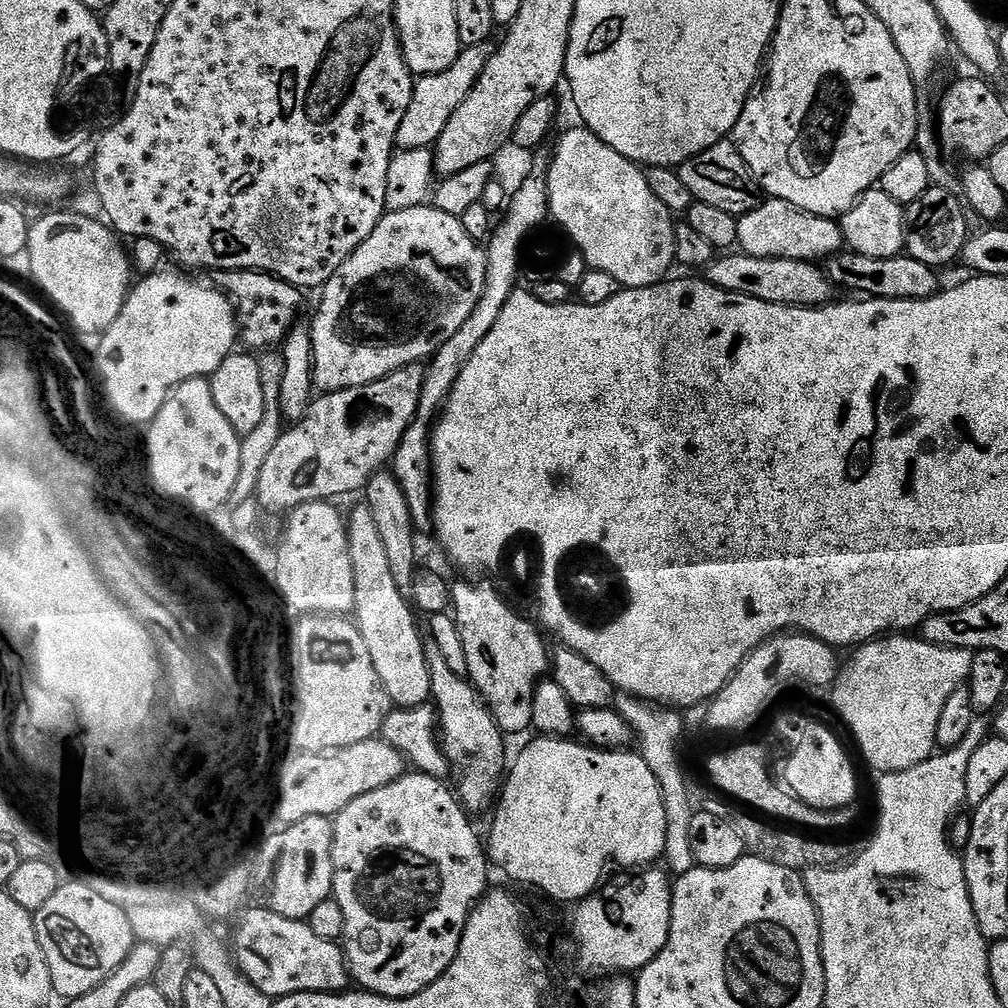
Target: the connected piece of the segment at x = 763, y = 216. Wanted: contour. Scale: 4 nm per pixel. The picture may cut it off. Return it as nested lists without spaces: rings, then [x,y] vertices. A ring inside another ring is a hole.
[[[765,199],[760,207],[738,220],[738,248],[745,256],[820,262],[844,247],[844,230],[835,219],[804,212],[784,200]]]

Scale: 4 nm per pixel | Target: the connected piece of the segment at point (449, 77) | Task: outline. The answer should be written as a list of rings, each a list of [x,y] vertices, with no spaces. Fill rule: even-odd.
[[[489,42],[479,44],[473,48],[464,48],[460,57],[450,66],[450,70],[442,70],[438,74],[421,76],[412,85],[412,97],[406,118],[402,118],[402,126],[398,126],[394,144],[400,150],[418,150],[419,148],[432,148],[436,139],[446,130],[446,122],[454,115],[454,110],[466,102],[470,90],[478,82],[486,62],[495,54],[497,45]]]

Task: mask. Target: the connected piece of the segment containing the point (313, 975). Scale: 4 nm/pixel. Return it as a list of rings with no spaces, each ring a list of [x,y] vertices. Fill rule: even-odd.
[[[263,906],[250,909],[241,918],[236,933],[230,939],[230,955],[240,973],[250,982],[254,982],[254,986],[258,986],[262,994],[273,998],[303,992],[342,992],[350,984],[348,962],[339,943],[318,938],[318,934],[314,934],[314,930],[310,930],[310,926],[303,920],[291,920],[282,914],[274,914]]]

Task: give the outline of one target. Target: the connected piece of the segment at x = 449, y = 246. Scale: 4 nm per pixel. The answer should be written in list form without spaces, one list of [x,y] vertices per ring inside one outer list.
[[[421,206],[410,210],[398,210],[388,212],[378,222],[376,229],[338,266],[338,270],[333,274],[328,283],[324,285],[319,293],[320,305],[316,308],[316,317],[310,320],[312,330],[312,345],[314,346],[314,358],[312,359],[312,383],[321,393],[337,392],[338,390],[350,390],[354,386],[366,386],[370,382],[378,382],[378,378],[386,378],[394,374],[394,370],[402,370],[411,364],[418,364],[427,361],[432,353],[437,352],[470,318],[471,311],[478,304],[478,298],[482,296],[484,283],[486,282],[486,252],[483,247],[462,226],[459,216],[451,216],[435,206]]]

